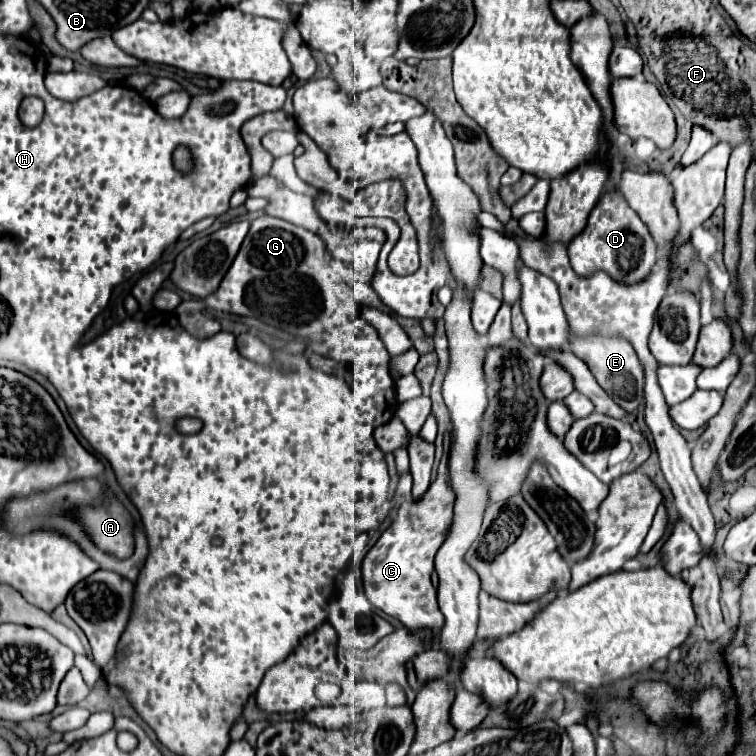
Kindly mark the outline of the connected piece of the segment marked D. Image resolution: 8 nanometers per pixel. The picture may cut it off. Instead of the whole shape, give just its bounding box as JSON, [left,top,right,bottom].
[568,191,656,285]

